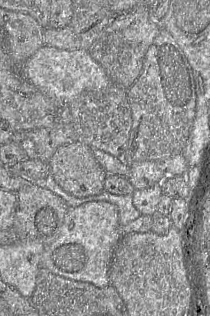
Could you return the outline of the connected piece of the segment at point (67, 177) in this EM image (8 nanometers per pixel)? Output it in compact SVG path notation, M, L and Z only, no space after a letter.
M80 140L58 147L48 166L55 182L77 198L104 191L108 174L95 159L91 147Z

